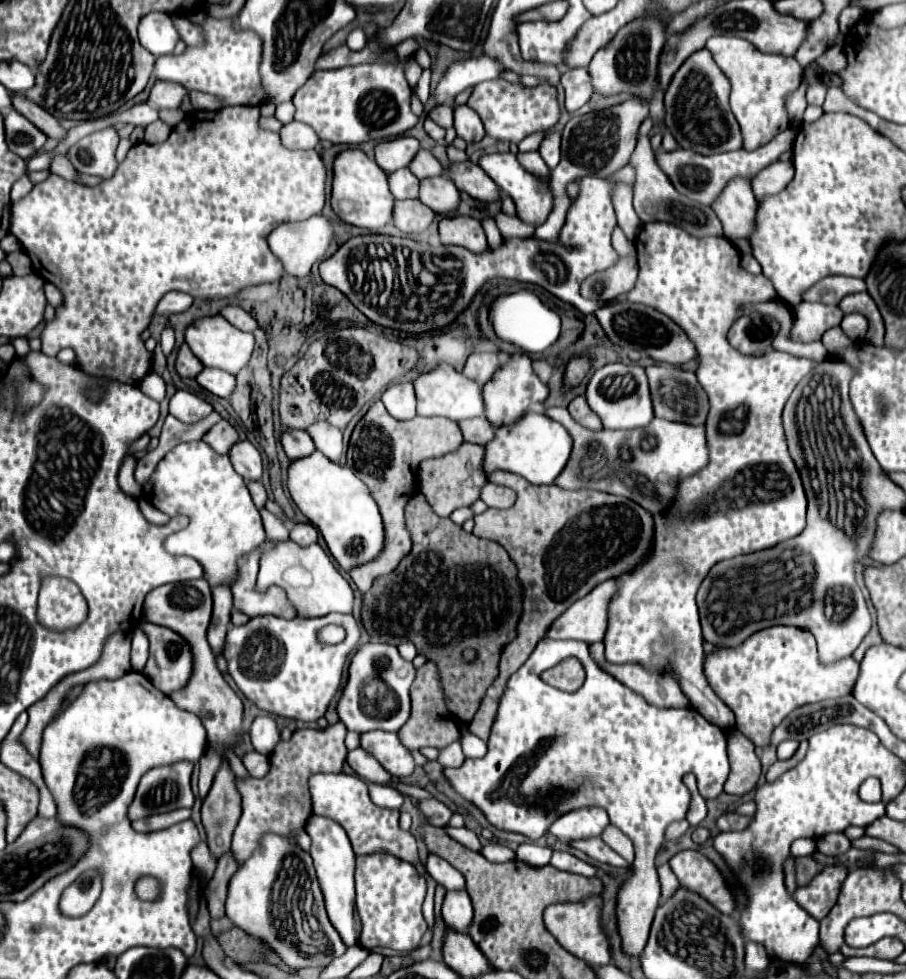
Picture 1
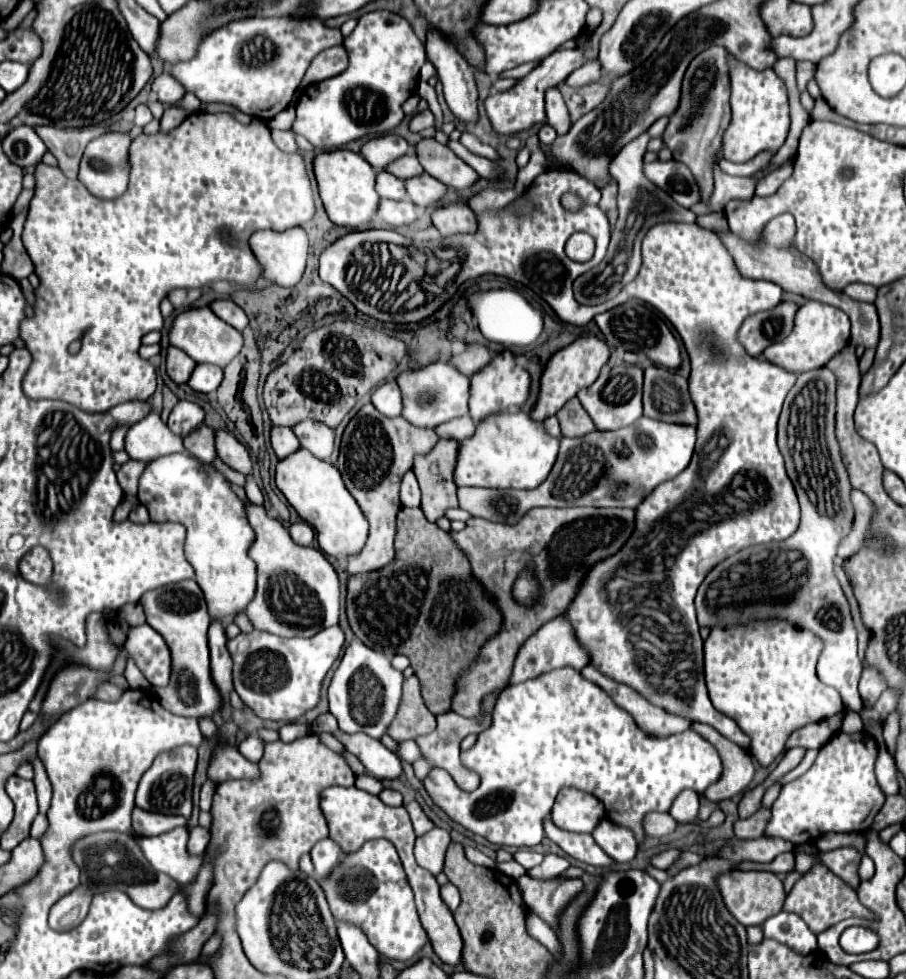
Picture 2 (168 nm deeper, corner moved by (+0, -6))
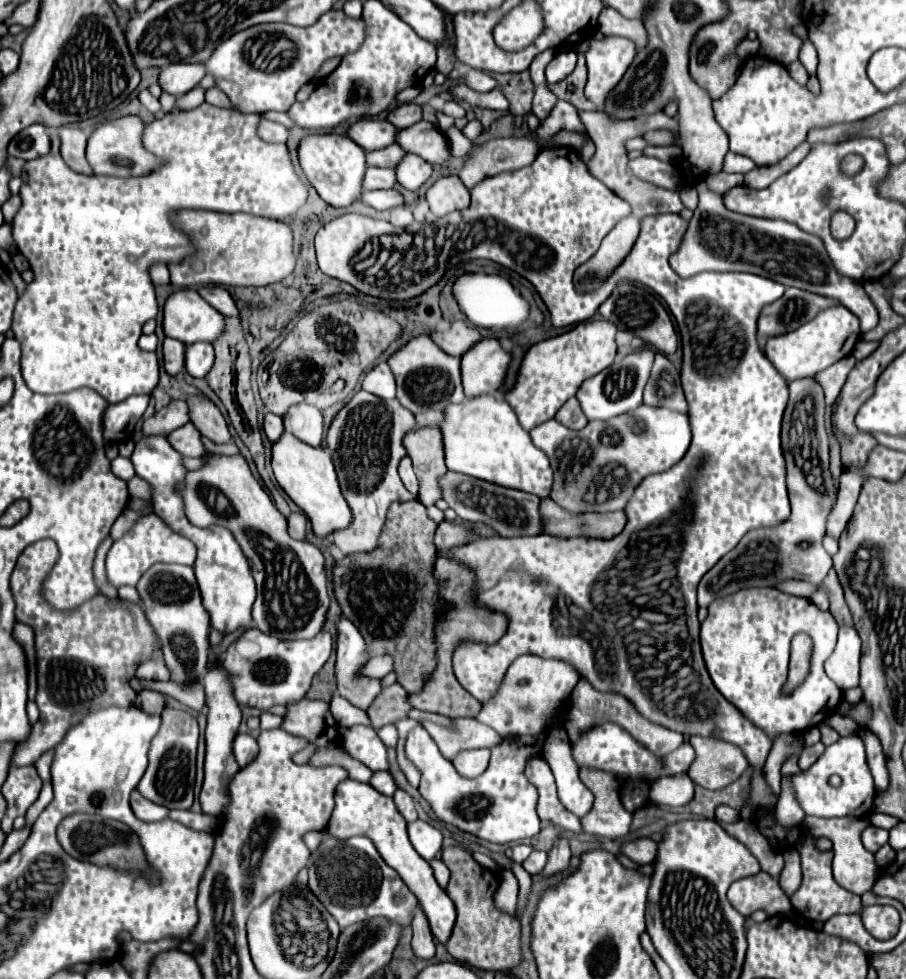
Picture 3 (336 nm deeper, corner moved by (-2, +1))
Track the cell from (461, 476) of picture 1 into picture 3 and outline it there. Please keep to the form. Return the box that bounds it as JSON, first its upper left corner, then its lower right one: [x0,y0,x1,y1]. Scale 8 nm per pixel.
[404,428,448,506]

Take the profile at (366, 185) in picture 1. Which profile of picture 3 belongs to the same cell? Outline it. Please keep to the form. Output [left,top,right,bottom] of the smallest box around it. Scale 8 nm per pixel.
[298,134,366,208]

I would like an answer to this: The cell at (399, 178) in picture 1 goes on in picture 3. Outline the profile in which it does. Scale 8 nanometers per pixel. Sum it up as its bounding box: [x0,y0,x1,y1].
[364,168,396,190]

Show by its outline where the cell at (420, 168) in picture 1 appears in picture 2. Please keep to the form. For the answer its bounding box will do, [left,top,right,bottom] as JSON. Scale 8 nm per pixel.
[386,153,424,179]

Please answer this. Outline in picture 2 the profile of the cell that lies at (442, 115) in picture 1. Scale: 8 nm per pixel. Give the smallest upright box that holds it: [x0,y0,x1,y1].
[410,109,434,133]

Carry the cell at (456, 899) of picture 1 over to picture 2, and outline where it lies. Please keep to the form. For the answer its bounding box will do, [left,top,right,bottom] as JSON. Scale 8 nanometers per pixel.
[440,881,460,911]

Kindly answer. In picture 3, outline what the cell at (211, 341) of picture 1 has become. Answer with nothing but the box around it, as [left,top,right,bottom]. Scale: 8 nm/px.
[164,290,224,344]

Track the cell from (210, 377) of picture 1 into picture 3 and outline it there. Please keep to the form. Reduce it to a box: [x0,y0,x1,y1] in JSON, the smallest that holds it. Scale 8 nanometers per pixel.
[186,344,214,378]

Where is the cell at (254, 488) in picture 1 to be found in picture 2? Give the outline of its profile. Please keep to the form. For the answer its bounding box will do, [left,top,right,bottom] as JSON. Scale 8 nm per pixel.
[212,459,244,487]

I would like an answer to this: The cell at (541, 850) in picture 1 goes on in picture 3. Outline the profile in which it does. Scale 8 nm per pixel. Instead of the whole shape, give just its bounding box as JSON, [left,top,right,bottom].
[506,844,532,862]

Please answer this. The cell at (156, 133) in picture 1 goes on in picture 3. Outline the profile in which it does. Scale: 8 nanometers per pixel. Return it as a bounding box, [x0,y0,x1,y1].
[176,88,204,112]

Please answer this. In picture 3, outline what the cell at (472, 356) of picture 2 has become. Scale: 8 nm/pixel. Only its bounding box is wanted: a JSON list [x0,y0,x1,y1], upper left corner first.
[430,322,482,356]

